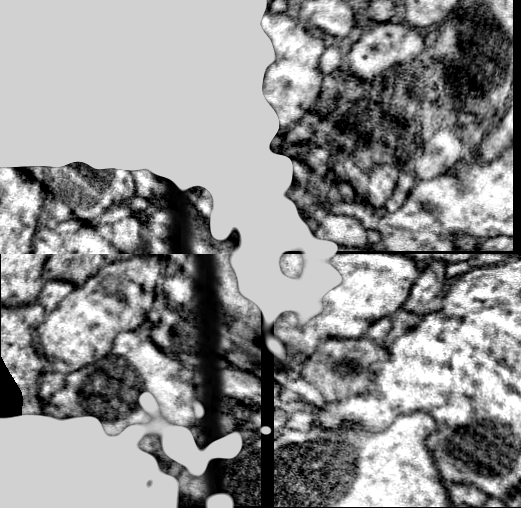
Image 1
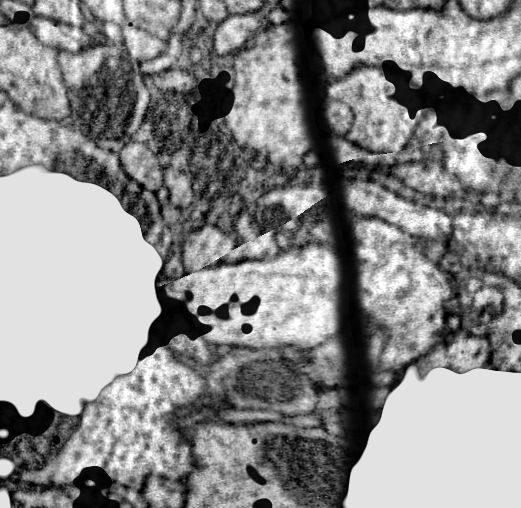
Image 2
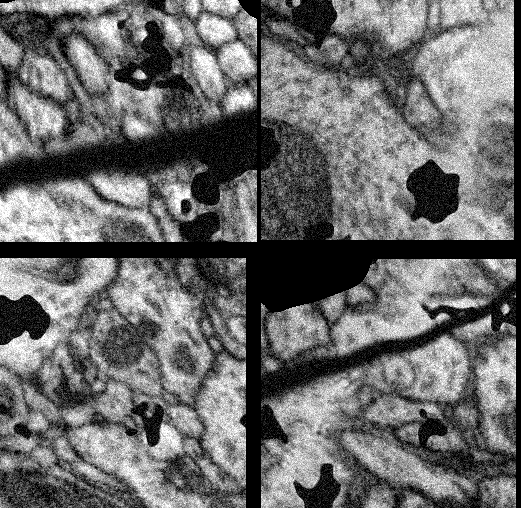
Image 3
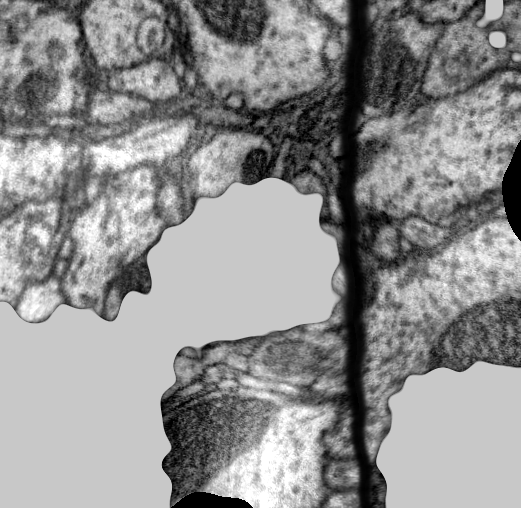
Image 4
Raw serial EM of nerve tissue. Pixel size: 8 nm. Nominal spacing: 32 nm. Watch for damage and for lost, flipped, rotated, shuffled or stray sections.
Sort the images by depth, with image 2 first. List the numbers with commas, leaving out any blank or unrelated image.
2, 4, 3, 1

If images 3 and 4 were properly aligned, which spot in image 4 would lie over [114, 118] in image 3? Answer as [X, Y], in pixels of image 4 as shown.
[384, 6]

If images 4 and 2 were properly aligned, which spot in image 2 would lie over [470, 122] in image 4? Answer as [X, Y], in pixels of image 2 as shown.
[11, 144]

